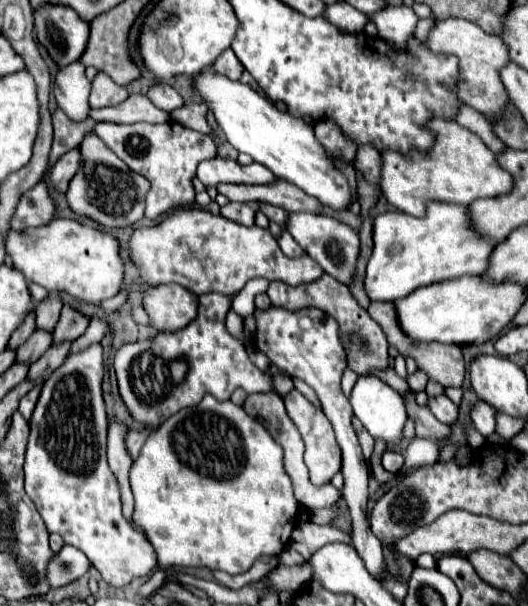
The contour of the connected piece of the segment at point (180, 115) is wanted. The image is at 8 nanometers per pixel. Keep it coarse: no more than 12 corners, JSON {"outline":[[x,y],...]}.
{"outline":[[202,103],[184,105],[170,113],[182,125],[212,135]]}

